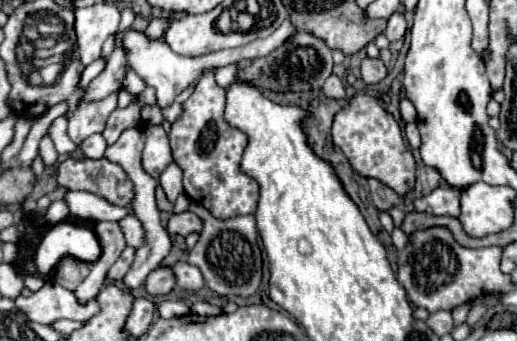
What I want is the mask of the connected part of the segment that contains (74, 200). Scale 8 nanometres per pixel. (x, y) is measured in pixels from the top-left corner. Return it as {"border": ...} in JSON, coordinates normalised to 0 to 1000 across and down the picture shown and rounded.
{"border":[[[133,560],[126,572],[126,589],[137,613],[137,630],[153,642],[176,642],[176,648],[230,648],[250,630],[246,607],[230,607],[222,595],[211,595],[207,584],[164,566],[164,560]]]}

